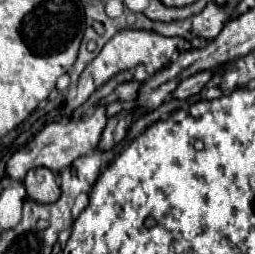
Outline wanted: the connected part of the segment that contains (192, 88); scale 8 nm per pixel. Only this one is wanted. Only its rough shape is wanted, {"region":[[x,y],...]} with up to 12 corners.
{"region":[[199,71],[179,83],[173,99],[197,95],[211,79],[211,71]]}

